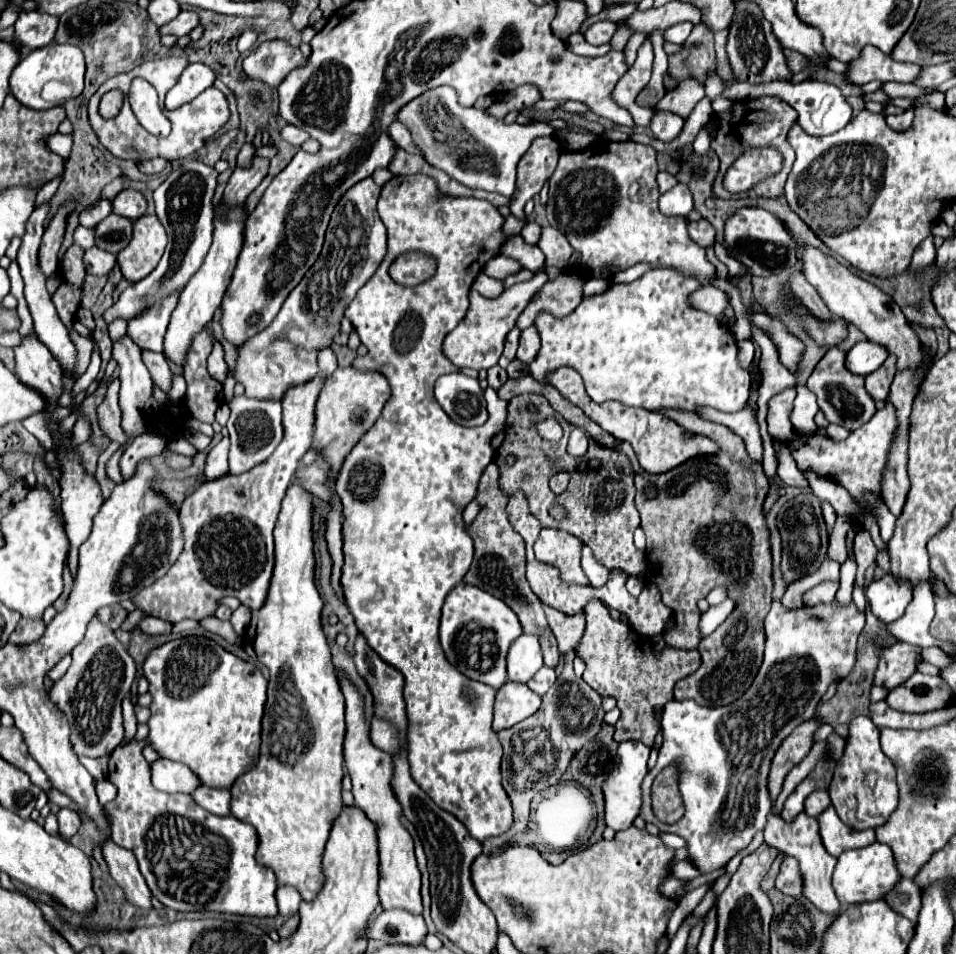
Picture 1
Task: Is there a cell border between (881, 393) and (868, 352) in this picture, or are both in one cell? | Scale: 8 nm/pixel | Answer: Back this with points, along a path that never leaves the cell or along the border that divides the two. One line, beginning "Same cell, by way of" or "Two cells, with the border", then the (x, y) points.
Two cells, with the border (865, 377), (879, 369), (880, 365), (889, 356)

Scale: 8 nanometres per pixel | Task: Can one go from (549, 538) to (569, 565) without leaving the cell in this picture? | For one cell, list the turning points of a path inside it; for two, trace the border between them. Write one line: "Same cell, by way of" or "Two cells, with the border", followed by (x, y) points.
Same cell, by way of (563, 553)

